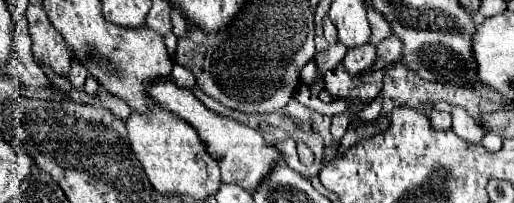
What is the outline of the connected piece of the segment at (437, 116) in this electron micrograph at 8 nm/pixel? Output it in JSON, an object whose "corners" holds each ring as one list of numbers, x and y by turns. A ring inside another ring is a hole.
{"corners":[[430,112,430,120,432,120,432,126,436,126,438,130,450,130,452,128,452,118,450,118,450,112]]}

